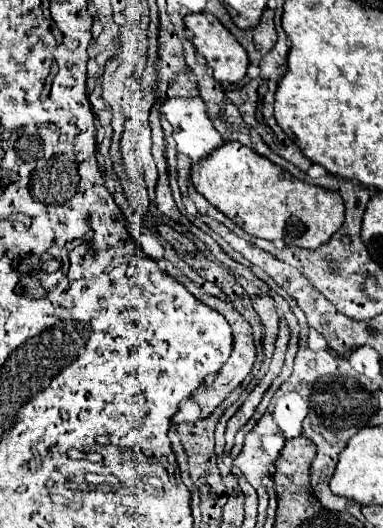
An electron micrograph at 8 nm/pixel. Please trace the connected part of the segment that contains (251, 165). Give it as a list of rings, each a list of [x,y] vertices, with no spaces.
[[[227,141],[207,155],[207,159],[193,163],[191,183],[211,205],[225,213],[243,231],[269,241],[281,239],[287,245],[315,249],[331,239],[345,219],[343,199],[335,191],[307,185],[235,141]]]

